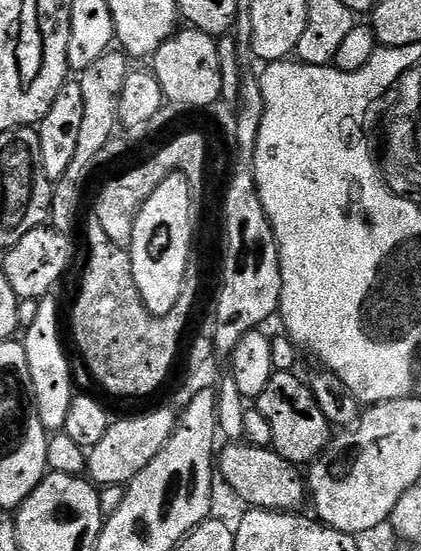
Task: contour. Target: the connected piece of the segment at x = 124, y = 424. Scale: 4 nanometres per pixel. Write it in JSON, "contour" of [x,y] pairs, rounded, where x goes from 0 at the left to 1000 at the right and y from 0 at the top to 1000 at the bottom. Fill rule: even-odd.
{"contour":[[[371,744],[363,751],[323,751],[316,759],[283,759],[268,764],[266,775],[207,819],[209,851],[207,866],[216,869],[230,884],[295,882],[314,875],[385,820],[394,799],[418,780],[423,764],[420,746]]]}

